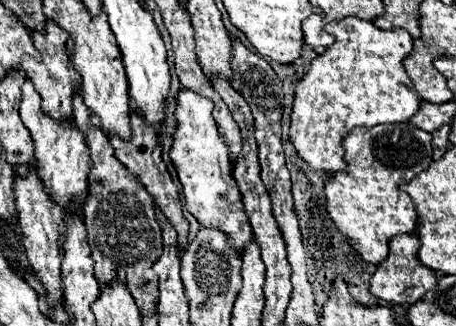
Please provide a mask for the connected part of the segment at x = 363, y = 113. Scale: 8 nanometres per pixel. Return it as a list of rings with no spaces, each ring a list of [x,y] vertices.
[[[347,17],[343,21],[327,23],[325,31],[335,37],[335,43],[321,55],[317,55],[305,77],[295,87],[293,111],[291,111],[291,127],[289,141],[297,149],[297,155],[311,167],[319,171],[339,171],[343,169],[343,133],[351,131],[359,125],[379,125],[379,123],[401,123],[407,121],[421,105],[419,93],[415,93],[411,79],[403,69],[405,53],[411,53],[413,39],[405,29],[383,31],[375,27],[371,21],[359,21],[355,17]]]

